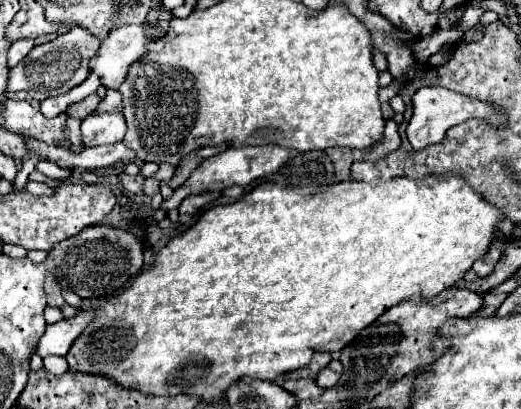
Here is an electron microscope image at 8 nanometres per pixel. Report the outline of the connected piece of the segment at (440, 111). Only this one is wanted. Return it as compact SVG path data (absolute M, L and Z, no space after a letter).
M421 87L415 95L413 95L413 117L407 125L407 139L415 149L423 149L425 145L431 143L439 143L444 139L449 128L463 123L469 117L485 117L491 123L501 125L505 119L501 119L501 115L495 111L495 107L469 99L465 95L453 93L453 91L445 91L443 87Z

